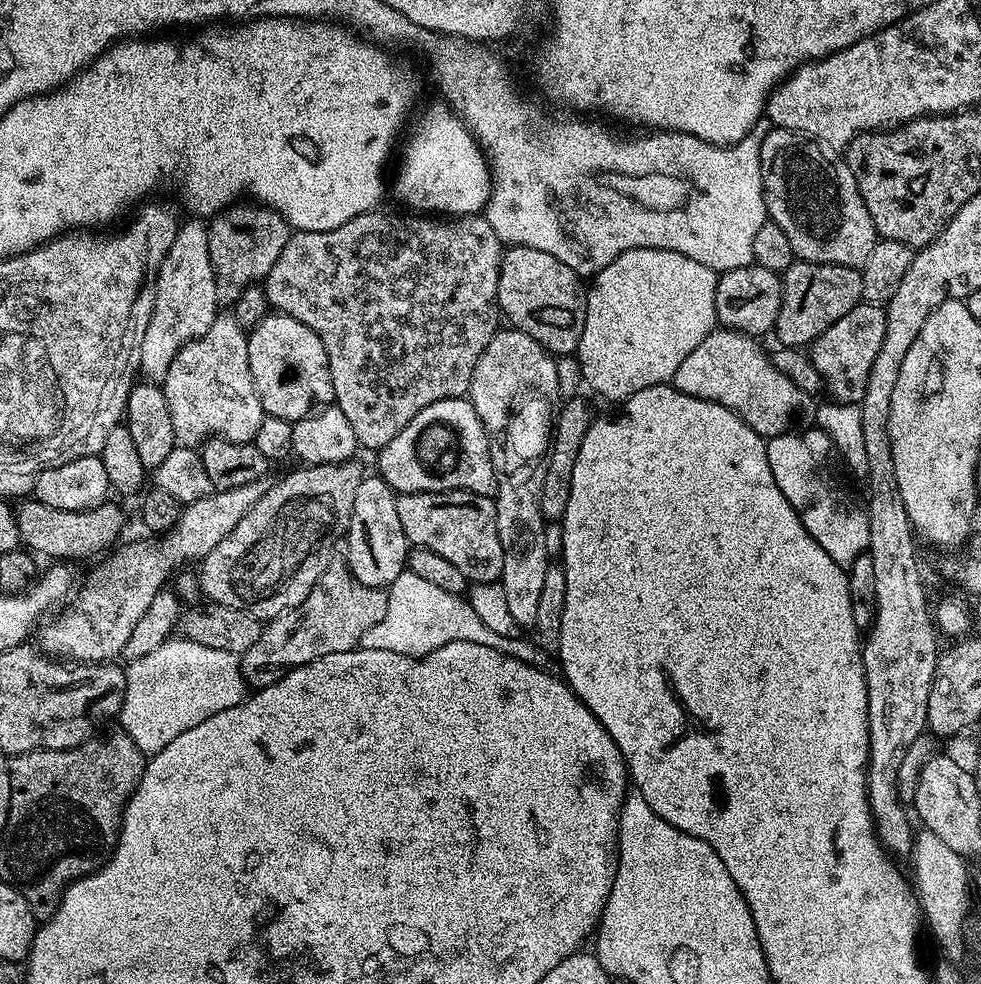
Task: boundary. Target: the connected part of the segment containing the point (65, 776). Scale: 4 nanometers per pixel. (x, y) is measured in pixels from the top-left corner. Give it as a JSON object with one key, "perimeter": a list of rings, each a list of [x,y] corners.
{"perimeter":[[[116,730],[113,736],[108,736],[105,740],[101,738],[93,738],[87,740],[85,744],[81,744],[79,748],[67,748],[66,750],[50,750],[30,752],[27,756],[13,756],[8,761],[8,769],[10,770],[10,786],[12,793],[10,794],[10,806],[8,807],[8,818],[14,818],[14,826],[7,826],[7,828],[14,828],[18,826],[20,834],[18,838],[22,838],[16,846],[16,870],[20,872],[20,876],[24,876],[26,880],[34,882],[36,890],[21,890],[22,898],[28,900],[28,905],[32,907],[35,919],[43,922],[52,917],[52,913],[56,911],[58,903],[57,897],[63,893],[64,889],[72,883],[73,880],[81,880],[84,876],[89,876],[91,872],[97,872],[108,863],[108,857],[116,850],[116,842],[120,838],[120,821],[124,818],[124,806],[132,797],[140,779],[144,773],[144,765],[146,763],[145,753],[138,750],[138,746],[134,746],[134,742],[127,736],[123,730]]]}

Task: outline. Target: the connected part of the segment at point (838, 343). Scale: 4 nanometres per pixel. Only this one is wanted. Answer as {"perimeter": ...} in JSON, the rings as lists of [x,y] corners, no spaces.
{"perimeter":[[[861,302],[850,310],[850,314],[842,314],[830,330],[826,330],[810,345],[810,359],[818,374],[824,379],[824,388],[837,404],[857,404],[866,394],[866,382],[870,378],[870,370],[874,366],[874,358],[882,346],[882,338],[886,334],[886,311],[881,305]]]}

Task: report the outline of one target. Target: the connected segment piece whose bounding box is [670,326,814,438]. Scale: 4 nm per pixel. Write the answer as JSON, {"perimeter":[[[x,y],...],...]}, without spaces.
{"perimeter":[[[717,327],[682,358],[682,366],[678,366],[670,383],[682,394],[726,406],[726,410],[742,418],[746,426],[765,438],[781,436],[807,425],[814,408],[813,397],[798,390],[786,374],[772,365],[769,353],[764,353],[756,344],[759,343],[743,332]]]}

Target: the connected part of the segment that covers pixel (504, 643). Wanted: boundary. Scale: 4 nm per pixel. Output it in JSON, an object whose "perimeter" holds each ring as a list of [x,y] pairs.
{"perimeter":[[[405,570],[394,578],[386,591],[386,614],[374,627],[366,630],[363,647],[423,658],[452,641],[468,641],[496,649],[504,656],[523,655],[517,635],[495,633],[478,617],[467,599],[436,586],[434,582],[426,582],[426,578],[418,578],[418,574]]]}

